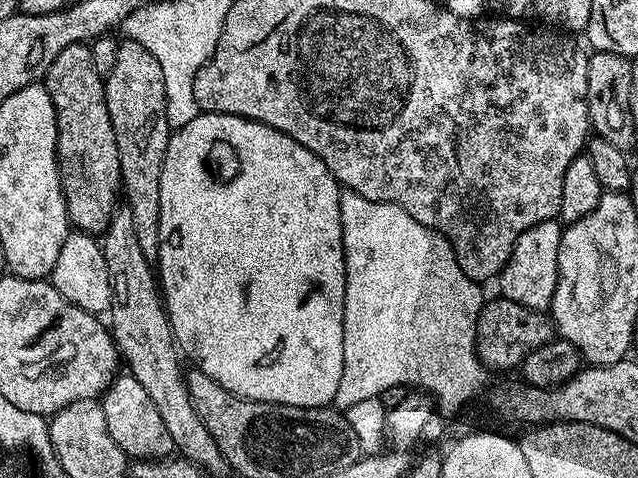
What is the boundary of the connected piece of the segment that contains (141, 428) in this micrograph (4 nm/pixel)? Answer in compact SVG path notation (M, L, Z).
M131 375L117 376L105 391L102 404L110 439L114 439L114 443L118 443L118 447L122 447L122 451L127 453L129 458L156 461L159 457L173 456L170 431L166 431L166 423L162 423L162 415L158 415L154 399L146 395L138 379L134 379Z

